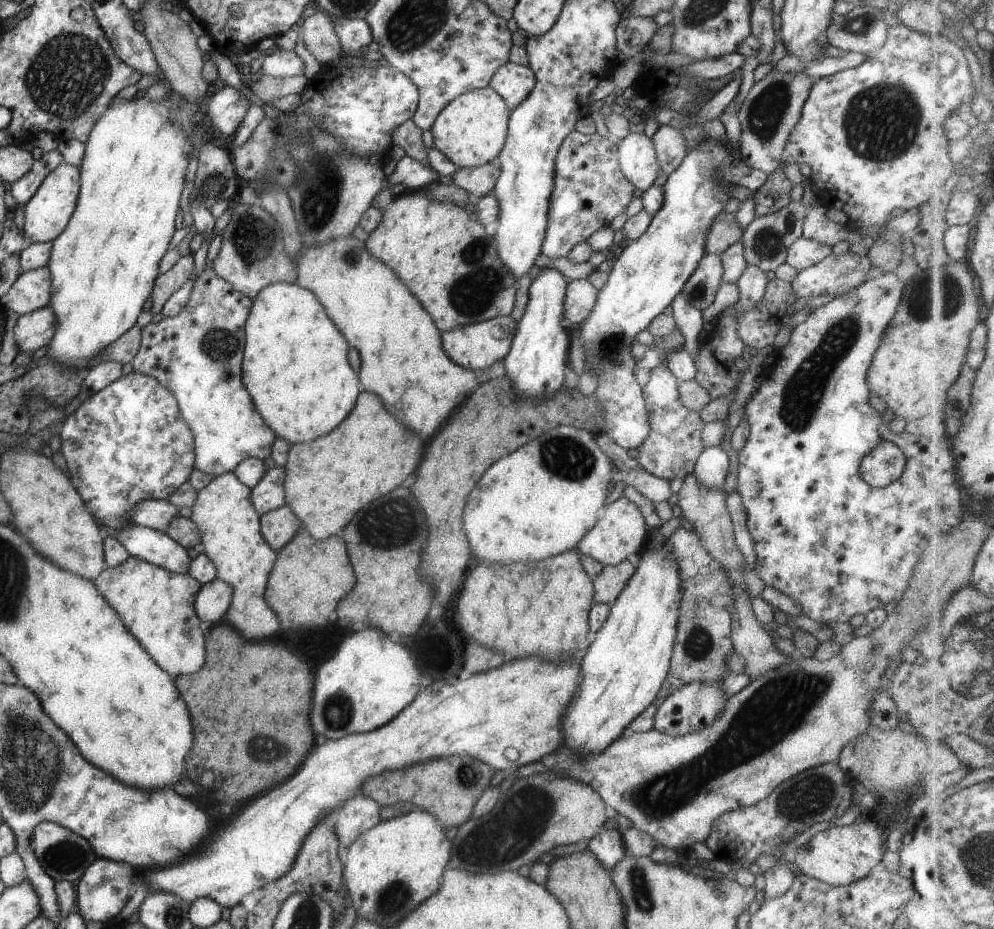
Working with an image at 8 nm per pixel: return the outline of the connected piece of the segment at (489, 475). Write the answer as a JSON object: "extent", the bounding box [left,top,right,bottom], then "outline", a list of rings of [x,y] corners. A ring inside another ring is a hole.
{"extent":[464,425,612,562],"outline":[[[560,425],[500,458],[490,466],[470,492],[464,508],[464,528],[472,554],[494,562],[538,562],[576,548],[598,522],[602,508],[612,499],[608,492],[612,461],[586,429]]]}

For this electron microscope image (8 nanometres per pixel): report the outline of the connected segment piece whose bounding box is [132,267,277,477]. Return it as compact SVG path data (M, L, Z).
M204 267L194 282L194 290L193 294L190 296L190 300L188 300L187 304L182 308L179 314L174 317L163 318L156 324L150 323L142 329L141 344L138 353L132 360L132 372L135 372L136 374L144 374L144 376L150 376L150 378L154 378L160 386L164 386L164 389L170 390L170 394L174 396L178 406L180 406L182 420L186 422L188 428L190 428L190 434L192 434L192 438L194 438L194 468L208 473L213 477L233 472L236 466L248 457L259 458L262 460L270 457L273 442L277 437L277 434L267 425L267 422L258 412L256 405L242 380L242 361L243 352L245 351L245 324L252 303L253 300L251 298L248 298L245 294L239 293L238 290L236 290L227 280L220 278L213 268Z

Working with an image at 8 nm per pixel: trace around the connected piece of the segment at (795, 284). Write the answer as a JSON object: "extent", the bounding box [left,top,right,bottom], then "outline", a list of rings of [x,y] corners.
{"extent":[791,252,872,298],"outline":[[[832,252],[815,266],[800,271],[791,283],[792,289],[798,298],[828,294],[839,297],[864,283],[872,266],[867,255]]]}

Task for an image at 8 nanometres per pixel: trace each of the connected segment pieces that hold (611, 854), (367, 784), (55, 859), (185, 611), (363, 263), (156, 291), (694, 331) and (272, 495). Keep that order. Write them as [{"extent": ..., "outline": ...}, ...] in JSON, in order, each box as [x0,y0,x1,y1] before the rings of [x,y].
[{"extent":[587,825,625,870],"outline":[[[608,825],[588,840],[587,848],[608,870],[612,870],[625,855],[622,831]]]},{"extent":[362,753,495,830],"outline":[[[468,753],[446,755],[368,777],[362,783],[362,792],[364,796],[374,798],[380,806],[412,802],[417,810],[433,814],[444,830],[448,830],[464,824],[472,816],[476,801],[489,787],[495,771]]]},{"extent":[31,821,98,884],"outline":[[[50,821],[41,822],[34,829],[31,847],[35,854],[35,863],[39,864],[43,871],[54,881],[70,881],[75,884],[87,867],[91,865],[91,862],[98,858],[89,842],[84,840],[82,836]]]},{"extent":[93,557,205,676],"outline":[[[129,557],[114,568],[107,567],[93,581],[98,594],[118,614],[120,622],[146,648],[150,658],[170,676],[197,673],[205,661],[205,625],[195,612],[194,602],[202,588],[189,574],[177,574],[164,568]]]},{"extent":[294,234,490,438],"outline":[[[350,234],[346,237],[338,237],[321,245],[308,246],[304,245],[297,252],[297,257],[294,260],[297,268],[297,279],[296,283],[302,288],[311,290],[320,301],[320,304],[326,309],[328,316],[331,321],[342,331],[342,334],[347,338],[350,346],[354,346],[360,356],[362,356],[362,370],[360,370],[360,386],[364,390],[370,390],[370,392],[376,392],[380,394],[382,402],[386,404],[386,408],[402,422],[406,424],[410,430],[418,432],[422,438],[424,436],[430,436],[434,434],[446,420],[446,414],[450,414],[458,404],[462,404],[466,400],[466,396],[484,380],[490,380],[490,368],[480,369],[478,372],[475,370],[466,370],[462,366],[458,366],[449,356],[446,356],[446,351],[443,347],[441,332],[439,328],[434,326],[434,320],[430,318],[430,314],[424,310],[424,306],[418,302],[418,298],[414,298],[414,294],[410,290],[406,290],[406,284],[402,282],[401,278],[394,276],[394,272],[386,266],[385,262],[382,262],[378,257],[375,257],[367,248],[366,243],[362,240],[357,239],[354,235]]]},{"extent":[151,253,193,314],"outline":[[[190,253],[182,256],[166,274],[160,274],[156,278],[151,294],[153,314],[158,314],[162,311],[170,296],[190,278],[193,270],[193,254]]]},{"extent":[671,292,705,361],"outline":[[[682,292],[674,297],[671,305],[676,328],[680,330],[680,333],[685,338],[683,348],[696,361],[698,350],[700,350],[698,337],[701,330],[705,327],[702,312],[688,305],[688,301],[684,298]]]},{"extent":[251,467,287,515],"outline":[[[285,467],[268,469],[260,482],[251,488],[251,504],[259,515],[287,504],[284,490],[285,474]]]}]

